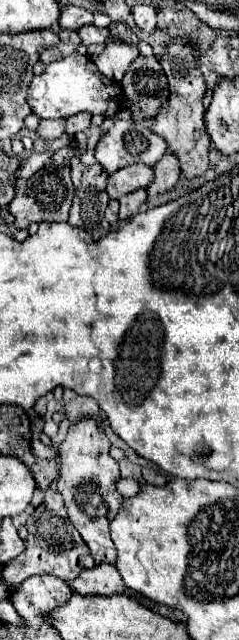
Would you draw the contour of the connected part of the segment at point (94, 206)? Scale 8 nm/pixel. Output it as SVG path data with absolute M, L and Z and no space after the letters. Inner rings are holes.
M91 151L71 159L71 175L75 185L75 199L67 223L87 231L93 239L101 239L111 231L111 225L103 217L109 203L105 193L109 175L95 161Z

